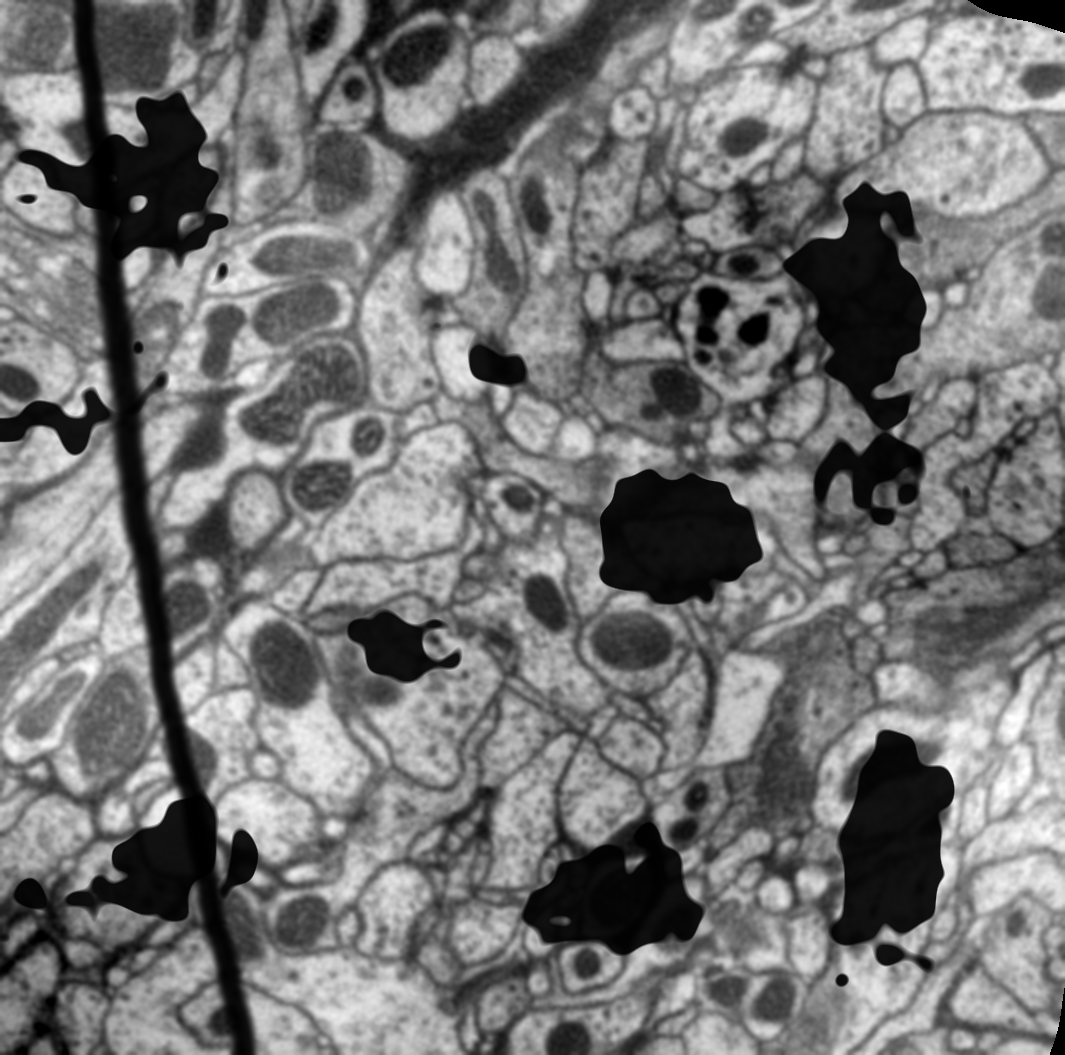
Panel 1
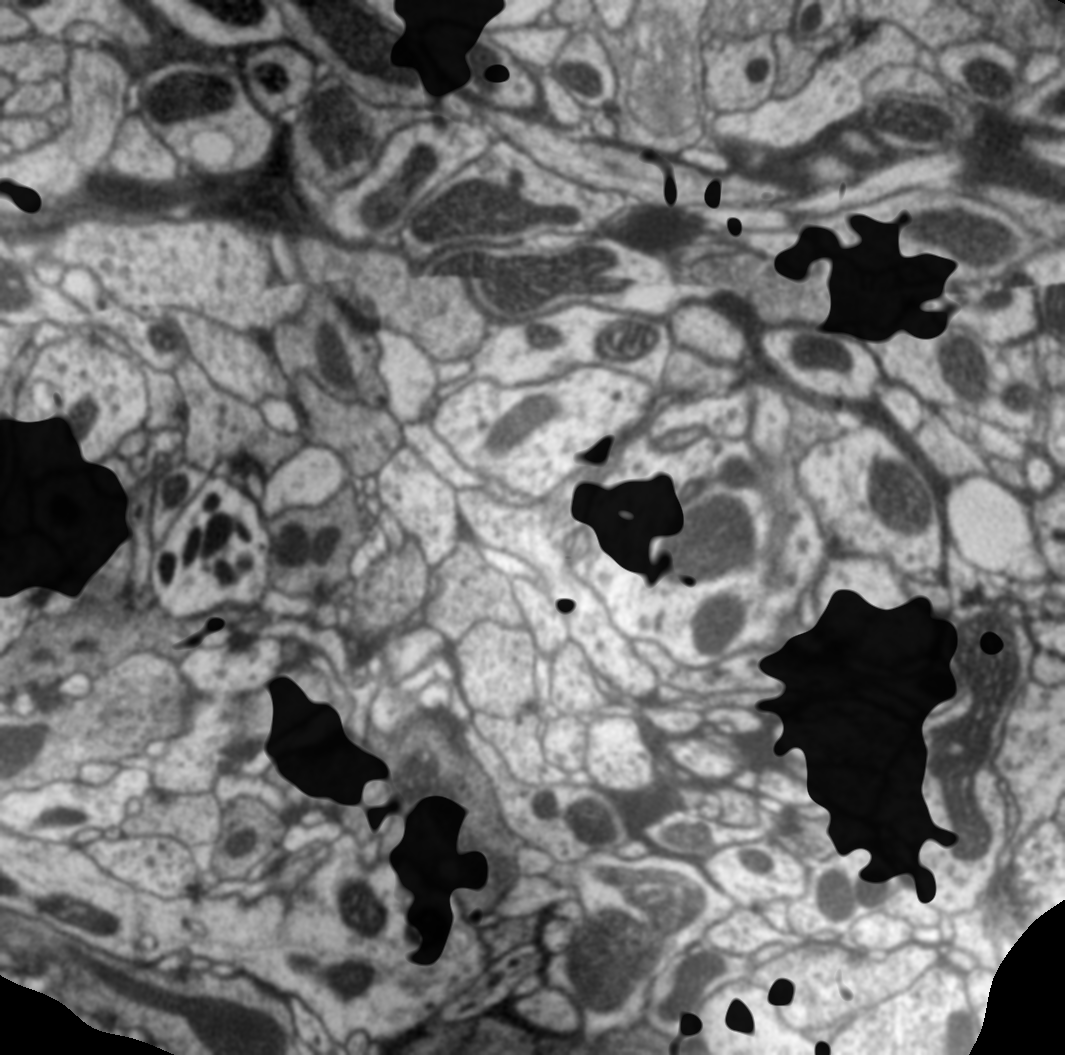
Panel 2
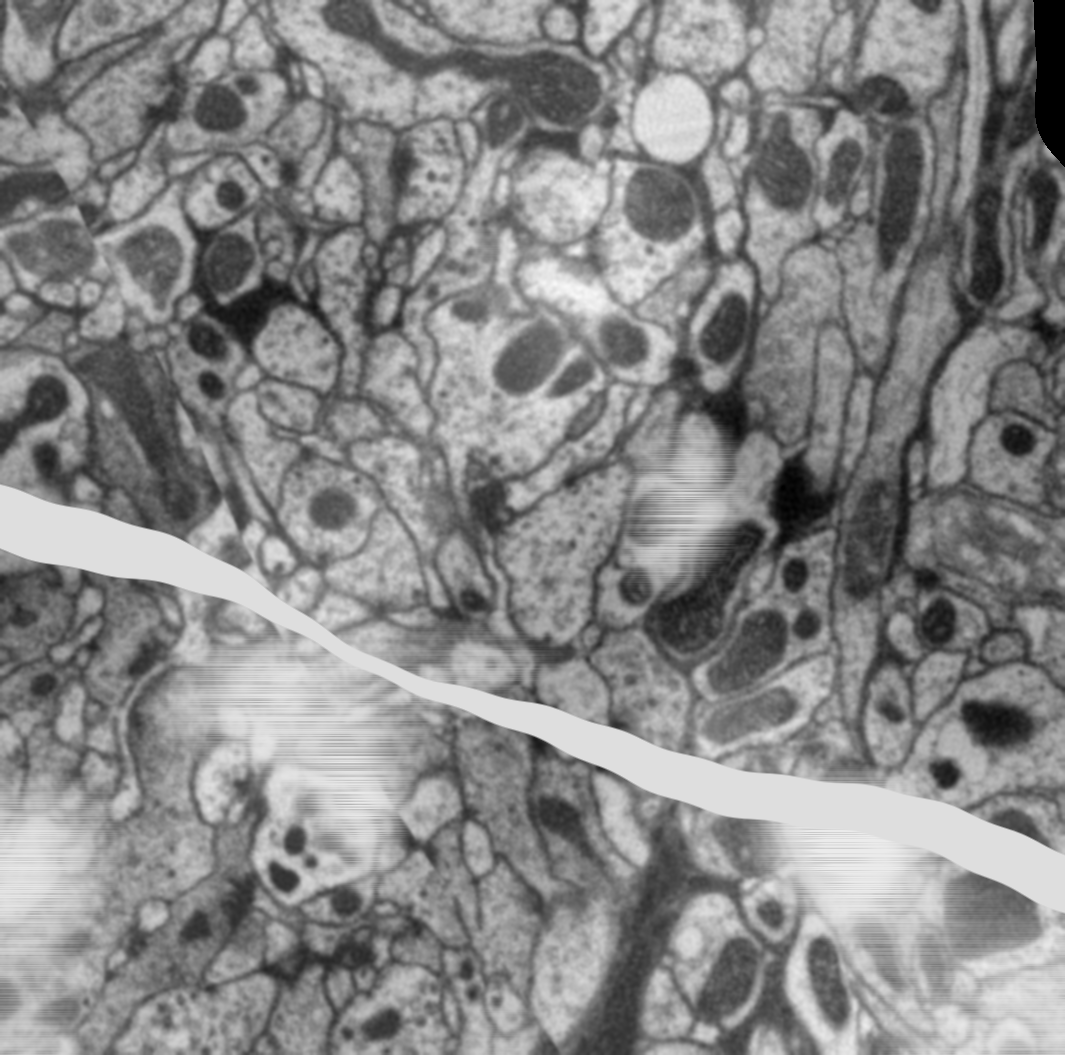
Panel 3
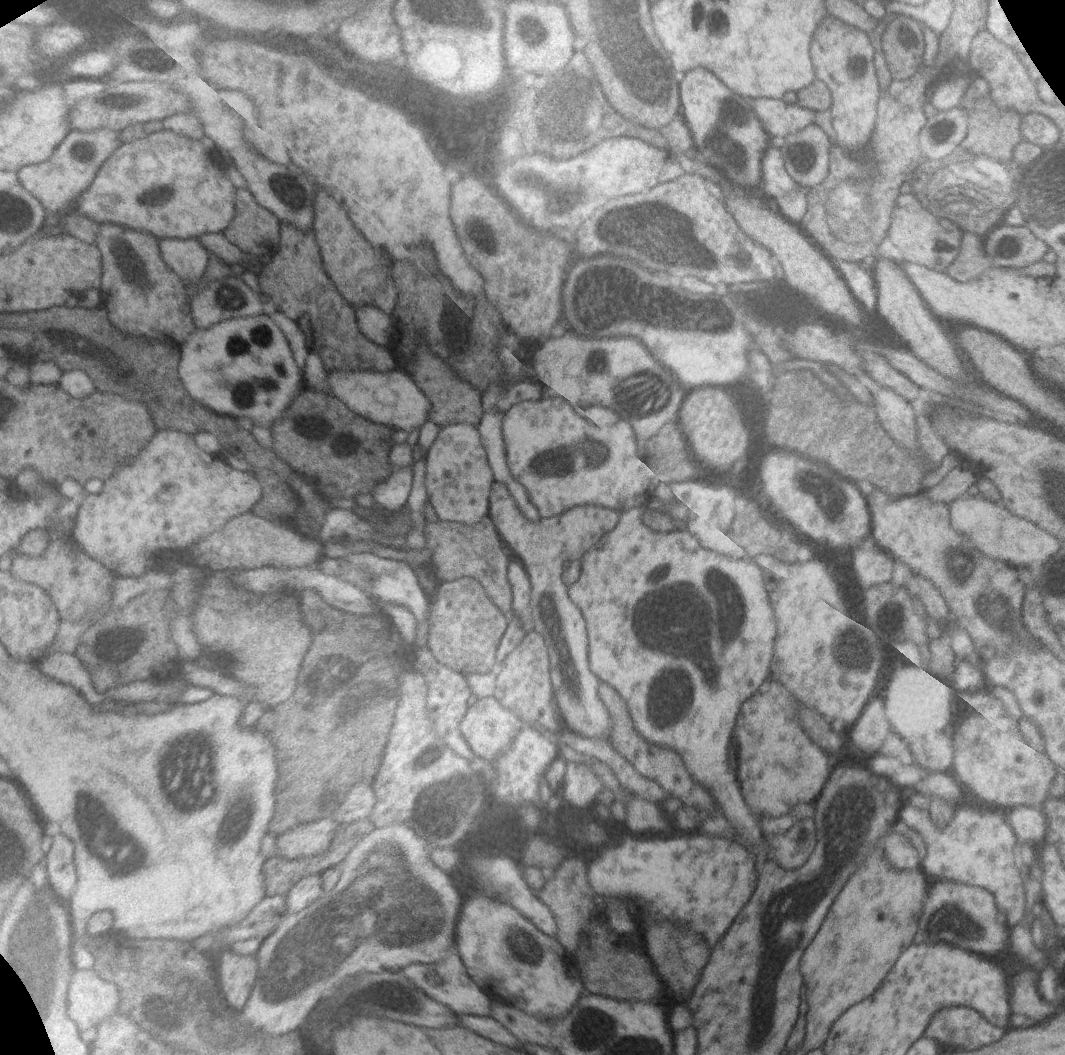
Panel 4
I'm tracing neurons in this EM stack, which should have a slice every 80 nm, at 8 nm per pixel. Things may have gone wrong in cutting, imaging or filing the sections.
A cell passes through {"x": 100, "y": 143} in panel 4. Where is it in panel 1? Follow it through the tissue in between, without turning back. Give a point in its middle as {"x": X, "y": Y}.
{"x": 907, "y": 40}

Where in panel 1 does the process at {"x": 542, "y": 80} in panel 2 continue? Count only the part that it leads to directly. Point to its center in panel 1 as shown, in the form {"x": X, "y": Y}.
{"x": 137, "y": 263}

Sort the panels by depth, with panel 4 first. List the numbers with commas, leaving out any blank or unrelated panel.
4, 2, 3, 1

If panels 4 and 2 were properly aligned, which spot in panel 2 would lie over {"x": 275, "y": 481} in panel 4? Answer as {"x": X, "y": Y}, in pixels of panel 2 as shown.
{"x": 288, "y": 628}

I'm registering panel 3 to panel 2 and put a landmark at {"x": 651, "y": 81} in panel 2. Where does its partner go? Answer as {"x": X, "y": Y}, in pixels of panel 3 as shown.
{"x": 973, "y": 549}

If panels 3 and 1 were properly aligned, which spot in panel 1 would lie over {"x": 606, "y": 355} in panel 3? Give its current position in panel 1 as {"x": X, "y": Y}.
{"x": 302, "y": 656}

